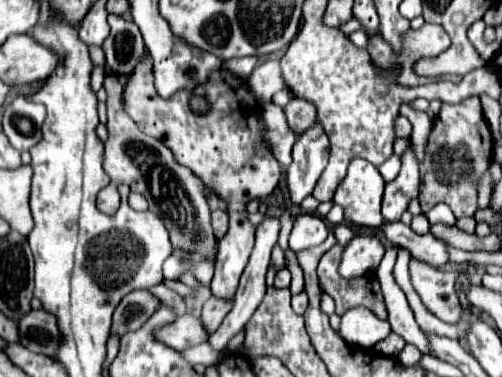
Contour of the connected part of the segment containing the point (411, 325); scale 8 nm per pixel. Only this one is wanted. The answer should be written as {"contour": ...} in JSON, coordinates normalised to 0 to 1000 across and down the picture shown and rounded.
{"contour":[[[787,658],[771,663],[759,700],[755,700],[755,711],[751,711],[751,737],[759,748],[759,769],[763,769],[771,828],[775,828],[771,854],[779,859],[783,881],[791,881],[811,912],[823,912],[843,939],[855,939],[851,934],[851,897],[847,897],[843,875],[831,865],[803,769],[783,743],[787,684],[791,684],[791,663]]]}

